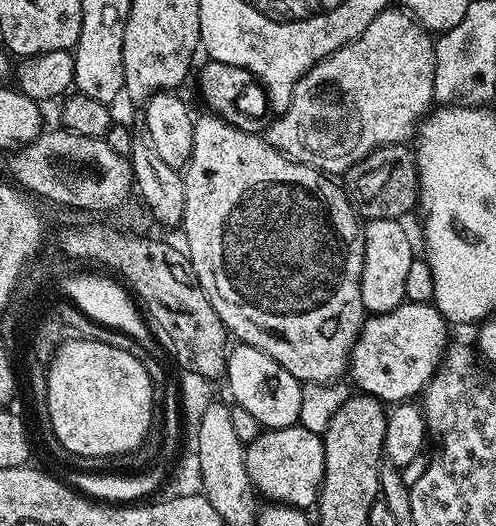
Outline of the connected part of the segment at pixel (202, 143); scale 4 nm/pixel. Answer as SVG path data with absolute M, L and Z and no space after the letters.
M206 116L195 117L193 151L189 155L187 166L181 170L185 187L185 215L181 232L187 240L185 256L189 268L205 291L213 311L217 311L223 326L236 342L265 351L269 359L281 363L281 367L285 367L285 371L289 371L289 375L293 375L301 383L325 385L338 382L342 378L339 376L348 372L351 349L355 346L355 340L365 320L365 310L361 303L361 275L365 263L365 239L361 232L361 218L351 206L346 192L340 186L338 189L328 174L287 157L274 149L262 136L241 131L220 117Z

